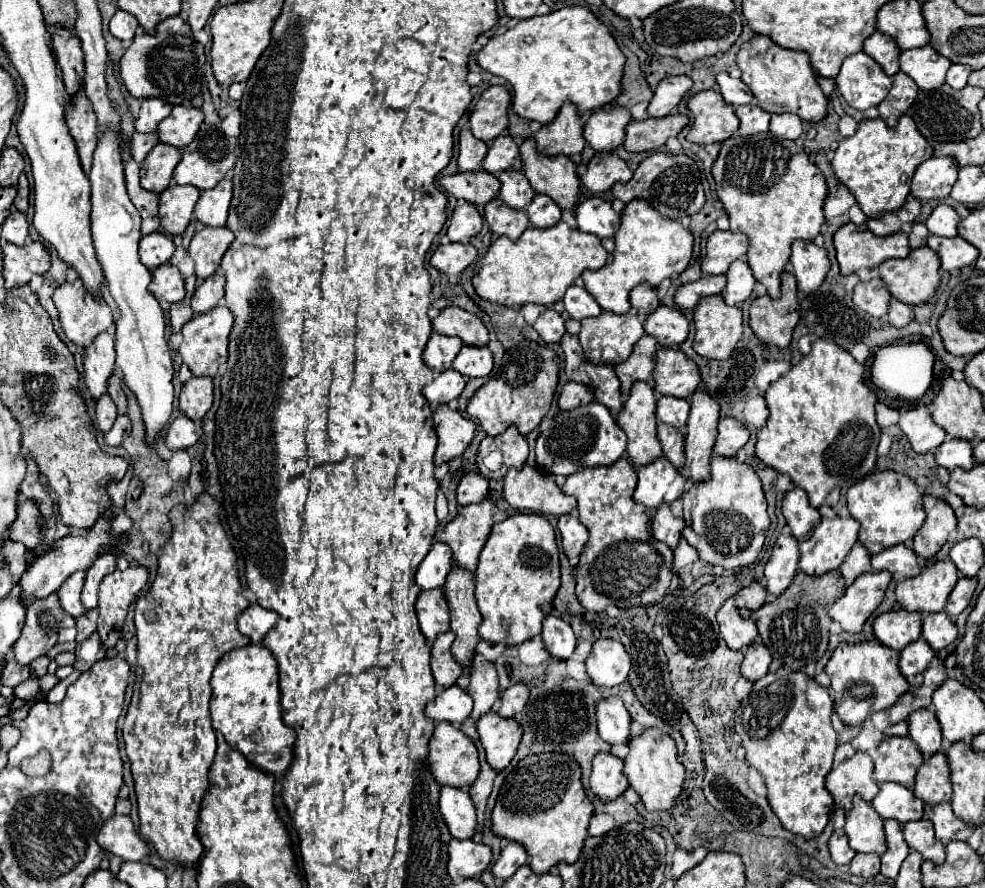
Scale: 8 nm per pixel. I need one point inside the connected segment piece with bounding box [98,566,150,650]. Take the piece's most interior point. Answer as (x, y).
(118, 590)

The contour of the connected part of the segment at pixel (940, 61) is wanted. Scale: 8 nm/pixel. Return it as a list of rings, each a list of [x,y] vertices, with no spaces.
[[[932,46],[904,50],[900,54],[900,70],[906,72],[920,90],[938,90],[950,68],[948,58],[936,54]]]

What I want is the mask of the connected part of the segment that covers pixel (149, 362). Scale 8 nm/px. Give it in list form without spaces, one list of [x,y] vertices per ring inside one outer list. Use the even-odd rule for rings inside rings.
[[[98,134],[98,146],[90,170],[92,184],[92,236],[98,260],[108,280],[108,290],[116,300],[122,316],[116,322],[116,366],[122,372],[122,380],[136,394],[146,424],[146,440],[154,442],[160,428],[168,422],[172,412],[174,388],[172,388],[172,358],[166,342],[164,312],[154,294],[150,294],[150,270],[140,262],[138,242],[140,214],[128,198],[120,146],[114,134]]]

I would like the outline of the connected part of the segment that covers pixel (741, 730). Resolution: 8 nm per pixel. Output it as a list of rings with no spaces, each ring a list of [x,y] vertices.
[[[752,642],[742,652],[744,652],[744,660],[740,664],[740,674],[750,682],[756,682],[756,680],[758,682],[754,684],[750,696],[744,698],[740,708],[736,710],[734,730],[742,738],[748,764],[754,766],[764,776],[766,788],[768,788],[768,802],[774,814],[780,818],[782,826],[792,834],[812,840],[826,828],[828,816],[830,816],[828,812],[832,810],[832,804],[834,804],[830,792],[824,788],[824,778],[832,768],[834,748],[836,748],[836,732],[830,722],[830,712],[834,708],[834,702],[826,688],[818,686],[814,678],[808,678],[802,672],[790,672],[786,668],[778,668],[776,672],[766,674],[772,658],[768,648],[762,642]]]

